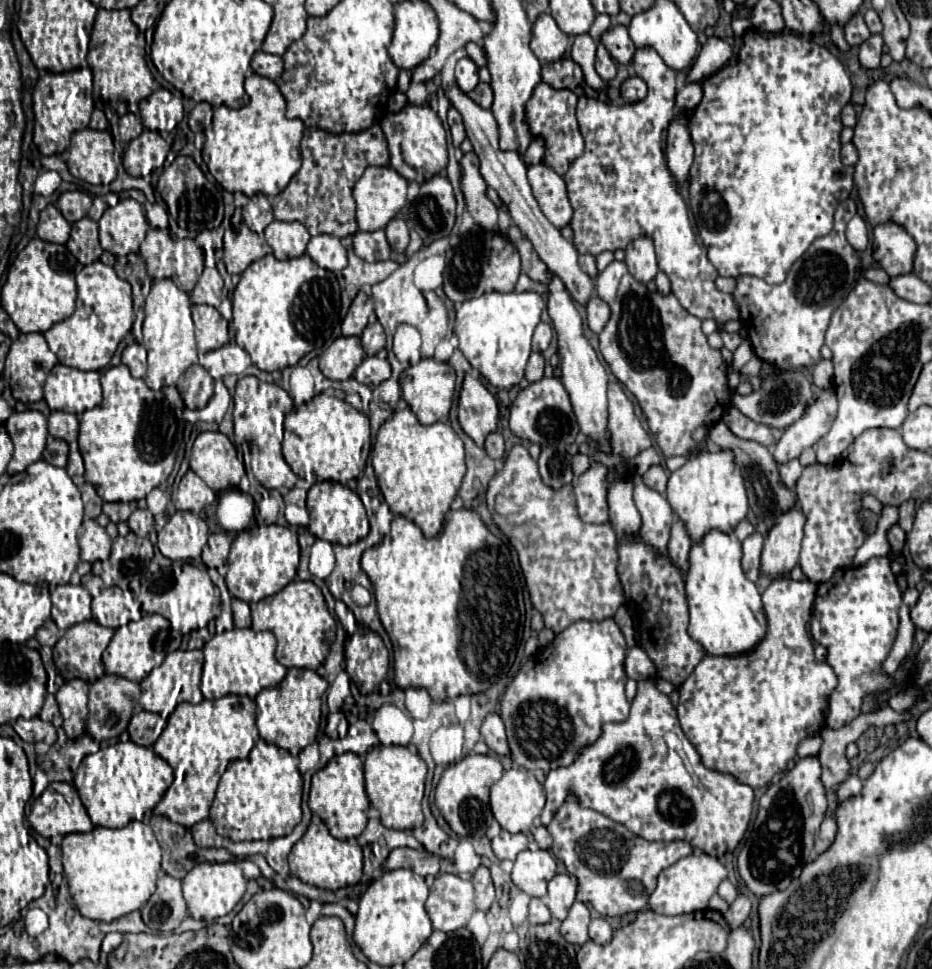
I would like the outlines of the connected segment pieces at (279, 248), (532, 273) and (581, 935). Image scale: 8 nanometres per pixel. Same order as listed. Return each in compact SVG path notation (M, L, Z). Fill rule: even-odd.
M275 220L265 228L265 240L273 248L277 260L289 260L305 254L309 232L301 222Z
M523 236L519 238L519 242L515 244L519 256L521 256L521 272L527 274L531 280L541 282L541 284L549 284L549 280L553 278L553 274L549 272L549 268L541 262L541 258L537 256L537 252L533 250L531 242Z
M575 902L569 910L569 916L561 924L561 936L571 944L585 944L589 940L587 928L591 922L589 908L583 902Z

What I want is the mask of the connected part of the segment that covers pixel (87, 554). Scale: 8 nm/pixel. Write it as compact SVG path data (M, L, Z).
M85 520L79 532L79 546L81 546L81 560L85 562L97 562L107 560L111 554L111 538L97 524L97 520Z

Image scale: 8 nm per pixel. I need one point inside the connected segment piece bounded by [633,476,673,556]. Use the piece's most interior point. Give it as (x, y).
(657, 515)

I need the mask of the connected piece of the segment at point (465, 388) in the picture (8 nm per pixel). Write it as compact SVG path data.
M467 372L459 394L459 424L463 432L481 448L487 434L497 428L497 422L497 400L489 394L477 374Z

